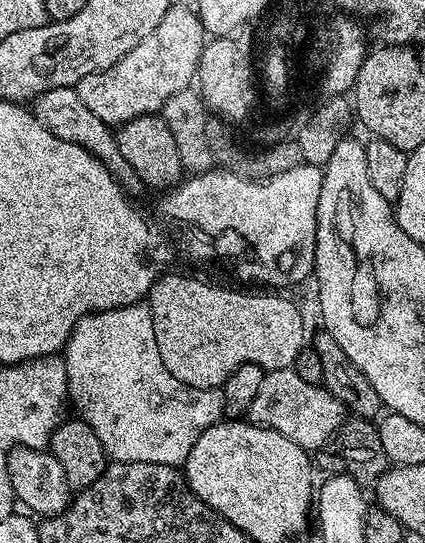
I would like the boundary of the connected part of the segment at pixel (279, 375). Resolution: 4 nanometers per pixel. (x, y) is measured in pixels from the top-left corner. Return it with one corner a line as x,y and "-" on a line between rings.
294,368
273,369
264,372
261,388
257,390
253,403
248,407
246,416
251,424
285,435
285,439
293,439
308,451
314,451
328,444
338,433
345,420
343,404
323,385
310,385
295,373

